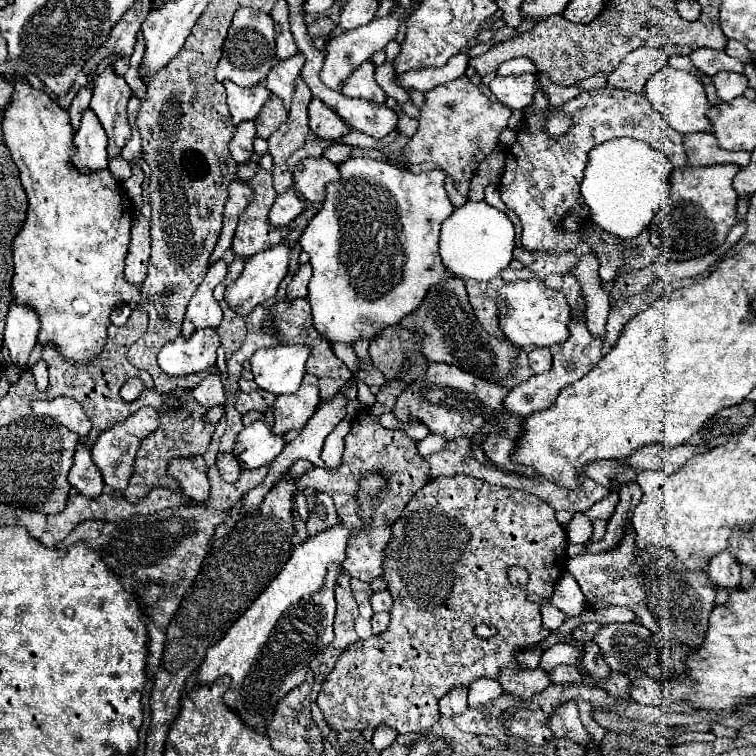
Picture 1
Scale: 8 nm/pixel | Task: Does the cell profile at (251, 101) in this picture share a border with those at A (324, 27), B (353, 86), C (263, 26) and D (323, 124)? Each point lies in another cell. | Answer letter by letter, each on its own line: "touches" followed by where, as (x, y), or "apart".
A: apart
B: apart
C: touches (241, 85)
D: apart

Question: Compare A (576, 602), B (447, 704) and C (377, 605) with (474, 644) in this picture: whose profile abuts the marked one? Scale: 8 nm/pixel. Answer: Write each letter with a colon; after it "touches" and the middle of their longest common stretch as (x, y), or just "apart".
A: touches (555, 584)
B: touches (447, 692)
C: touches (390, 598)

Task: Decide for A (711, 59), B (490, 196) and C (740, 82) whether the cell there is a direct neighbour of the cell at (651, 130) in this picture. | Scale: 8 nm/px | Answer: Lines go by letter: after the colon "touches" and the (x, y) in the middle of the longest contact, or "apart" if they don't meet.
A: apart
B: touches (499, 195)
C: apart

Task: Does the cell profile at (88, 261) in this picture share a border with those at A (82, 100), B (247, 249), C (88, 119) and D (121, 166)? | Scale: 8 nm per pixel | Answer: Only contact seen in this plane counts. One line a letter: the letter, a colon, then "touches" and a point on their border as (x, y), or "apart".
A: touches (69, 121)
B: apart
C: touches (73, 164)
D: touches (114, 175)

